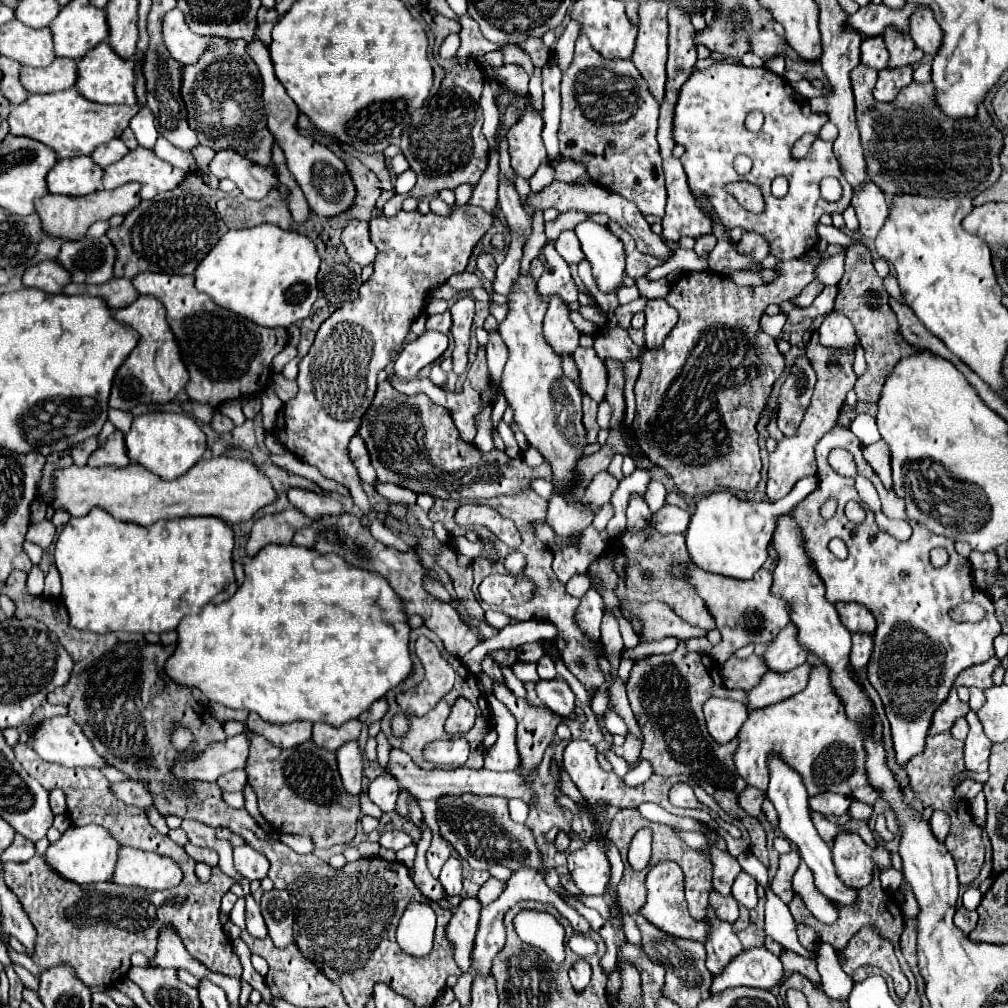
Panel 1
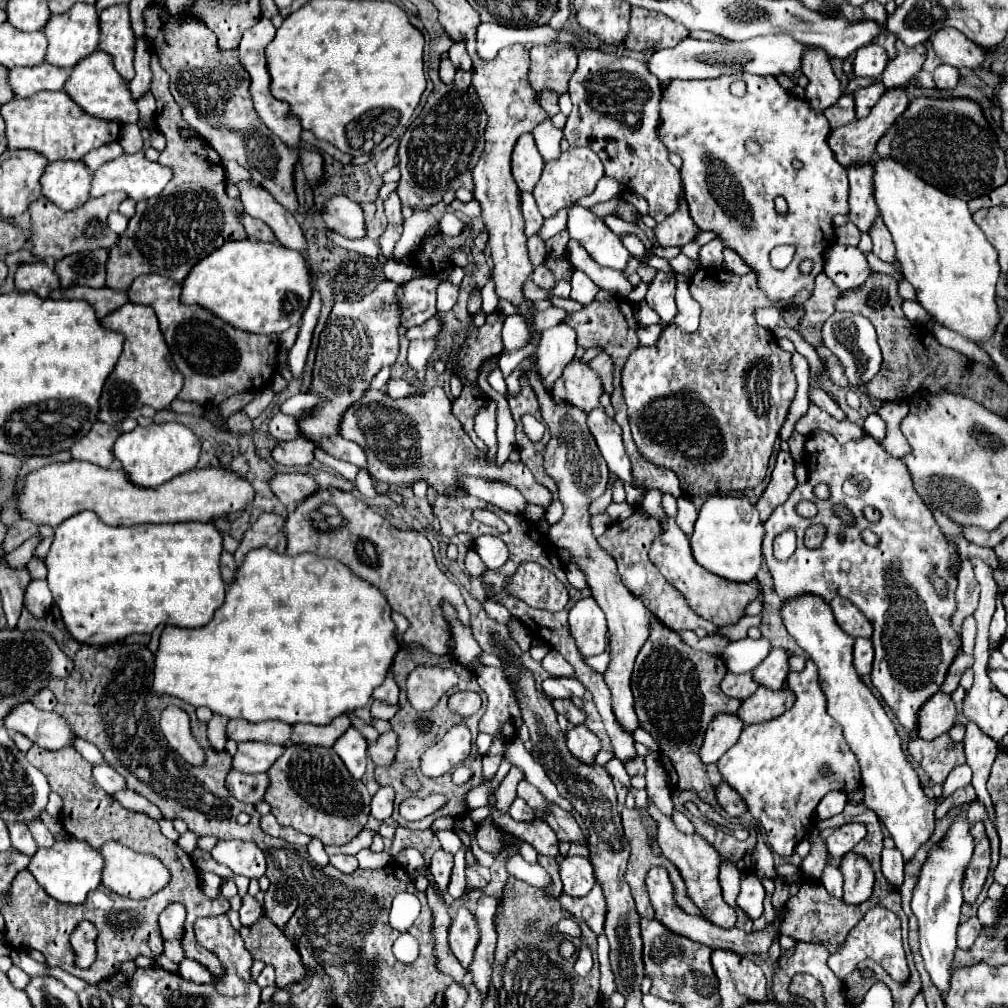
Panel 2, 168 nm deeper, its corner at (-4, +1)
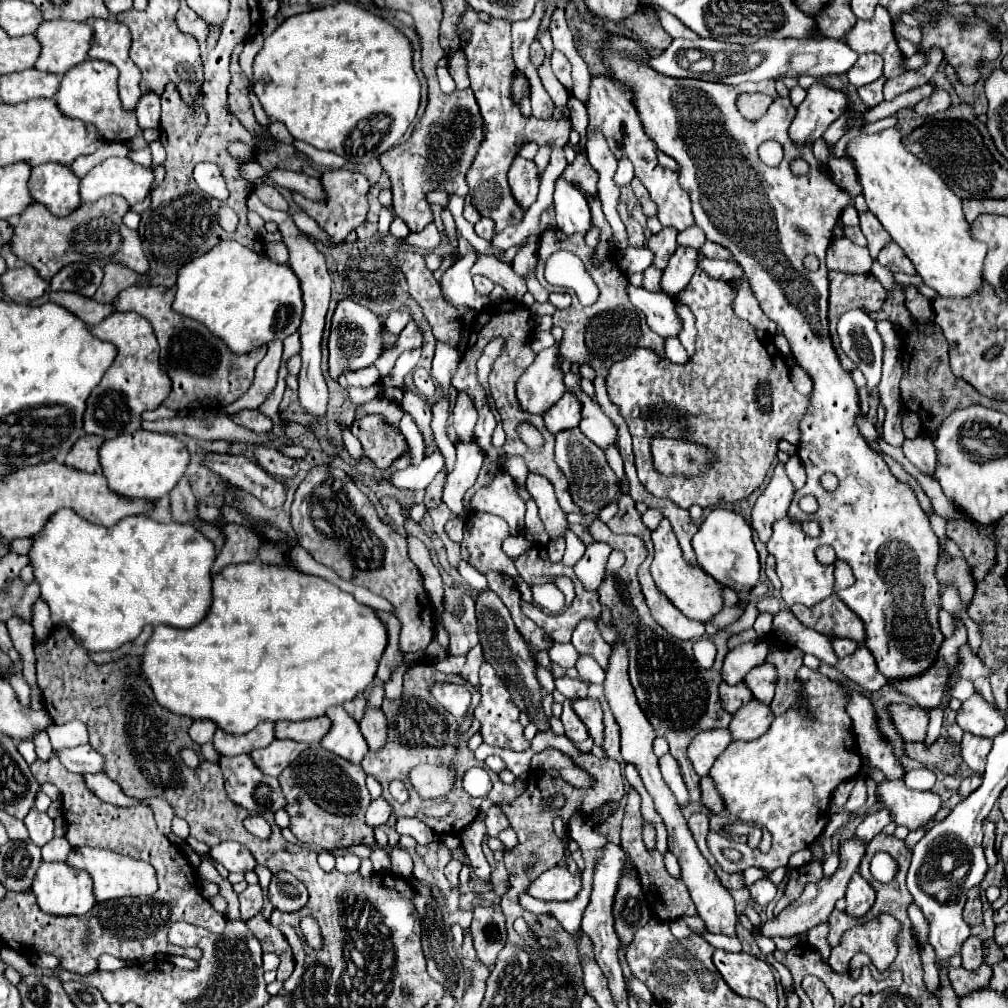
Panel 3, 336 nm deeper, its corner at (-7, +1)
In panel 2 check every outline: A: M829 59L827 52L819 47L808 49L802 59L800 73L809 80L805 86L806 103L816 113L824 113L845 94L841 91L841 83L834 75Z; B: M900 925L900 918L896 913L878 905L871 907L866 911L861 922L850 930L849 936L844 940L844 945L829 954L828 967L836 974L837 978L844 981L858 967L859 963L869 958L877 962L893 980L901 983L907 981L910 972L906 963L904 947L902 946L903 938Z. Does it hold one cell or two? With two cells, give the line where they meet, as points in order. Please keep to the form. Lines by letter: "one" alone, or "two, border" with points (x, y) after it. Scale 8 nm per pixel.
A: one
B: one

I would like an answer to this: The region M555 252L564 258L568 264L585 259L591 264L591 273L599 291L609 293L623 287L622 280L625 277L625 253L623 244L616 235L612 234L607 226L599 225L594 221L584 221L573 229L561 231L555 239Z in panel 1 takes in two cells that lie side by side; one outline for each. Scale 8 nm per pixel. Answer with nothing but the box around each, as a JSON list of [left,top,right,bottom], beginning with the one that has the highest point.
[[573,219,625,293],[555,229,585,264]]

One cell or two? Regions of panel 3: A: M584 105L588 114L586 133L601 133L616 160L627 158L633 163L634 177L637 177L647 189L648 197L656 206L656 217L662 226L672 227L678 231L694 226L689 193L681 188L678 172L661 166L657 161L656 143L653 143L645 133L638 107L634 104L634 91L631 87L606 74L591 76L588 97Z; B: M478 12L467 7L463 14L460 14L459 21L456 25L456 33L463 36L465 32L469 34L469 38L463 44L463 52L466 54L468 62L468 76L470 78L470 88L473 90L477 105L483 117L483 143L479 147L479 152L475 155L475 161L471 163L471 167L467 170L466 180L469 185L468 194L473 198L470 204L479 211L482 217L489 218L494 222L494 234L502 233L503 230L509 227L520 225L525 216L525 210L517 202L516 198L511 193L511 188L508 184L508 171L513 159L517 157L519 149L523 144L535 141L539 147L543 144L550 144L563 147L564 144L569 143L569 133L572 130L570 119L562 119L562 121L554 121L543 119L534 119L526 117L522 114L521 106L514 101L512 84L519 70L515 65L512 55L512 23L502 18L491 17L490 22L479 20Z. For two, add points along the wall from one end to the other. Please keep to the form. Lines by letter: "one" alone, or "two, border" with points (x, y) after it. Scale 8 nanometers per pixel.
A: one
B: one

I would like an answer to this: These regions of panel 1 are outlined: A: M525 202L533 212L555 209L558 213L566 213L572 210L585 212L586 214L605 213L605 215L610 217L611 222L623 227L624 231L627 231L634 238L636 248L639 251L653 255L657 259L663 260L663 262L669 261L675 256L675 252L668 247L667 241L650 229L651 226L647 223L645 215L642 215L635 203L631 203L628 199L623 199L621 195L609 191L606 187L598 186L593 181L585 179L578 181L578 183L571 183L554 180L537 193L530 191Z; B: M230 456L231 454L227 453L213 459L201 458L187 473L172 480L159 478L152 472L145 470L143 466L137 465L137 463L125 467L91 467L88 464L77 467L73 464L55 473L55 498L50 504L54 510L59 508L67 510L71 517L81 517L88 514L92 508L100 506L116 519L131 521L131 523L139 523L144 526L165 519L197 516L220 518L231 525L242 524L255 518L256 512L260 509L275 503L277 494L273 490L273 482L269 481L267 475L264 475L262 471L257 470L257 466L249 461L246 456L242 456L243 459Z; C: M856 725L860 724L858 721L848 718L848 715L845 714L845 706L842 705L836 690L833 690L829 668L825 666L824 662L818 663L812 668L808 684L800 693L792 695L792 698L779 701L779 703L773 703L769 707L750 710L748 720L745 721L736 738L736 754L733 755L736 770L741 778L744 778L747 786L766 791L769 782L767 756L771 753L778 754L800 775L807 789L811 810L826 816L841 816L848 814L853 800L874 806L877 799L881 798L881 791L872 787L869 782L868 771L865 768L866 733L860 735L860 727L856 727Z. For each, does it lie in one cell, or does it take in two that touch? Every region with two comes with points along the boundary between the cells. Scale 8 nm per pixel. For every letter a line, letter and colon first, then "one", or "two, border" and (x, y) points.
A: one
B: one
C: two, border (809, 796), (830, 791), (846, 794), (852, 800)

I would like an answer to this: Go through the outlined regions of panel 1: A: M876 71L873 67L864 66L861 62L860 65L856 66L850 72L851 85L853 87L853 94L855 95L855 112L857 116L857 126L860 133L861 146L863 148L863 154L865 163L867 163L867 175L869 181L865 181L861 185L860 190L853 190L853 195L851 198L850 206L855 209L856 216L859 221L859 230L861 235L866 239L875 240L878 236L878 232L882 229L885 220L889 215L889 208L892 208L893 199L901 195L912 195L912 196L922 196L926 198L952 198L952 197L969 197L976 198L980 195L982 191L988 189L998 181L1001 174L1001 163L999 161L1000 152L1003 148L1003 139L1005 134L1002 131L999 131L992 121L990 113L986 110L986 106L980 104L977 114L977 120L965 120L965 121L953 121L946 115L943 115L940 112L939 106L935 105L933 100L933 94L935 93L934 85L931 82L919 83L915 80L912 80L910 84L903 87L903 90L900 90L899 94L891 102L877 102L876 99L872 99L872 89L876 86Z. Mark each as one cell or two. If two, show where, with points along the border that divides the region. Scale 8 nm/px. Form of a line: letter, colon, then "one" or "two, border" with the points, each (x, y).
A: two, border (868, 181), (872, 181), (880, 189), (889, 207)

